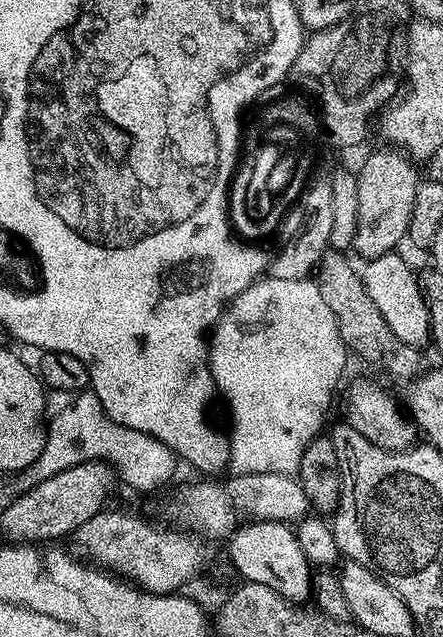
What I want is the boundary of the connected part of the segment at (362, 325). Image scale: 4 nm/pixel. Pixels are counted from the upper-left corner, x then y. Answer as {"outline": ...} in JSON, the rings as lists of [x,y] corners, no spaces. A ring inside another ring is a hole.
{"outline":[[[326,250],[317,271],[317,282],[320,295],[336,317],[340,338],[343,339],[346,350],[352,354],[354,352],[365,361],[380,362],[393,376],[403,381],[412,380],[424,370],[422,350],[395,339],[383,315],[379,314],[379,307],[372,302],[371,295],[367,294],[360,272],[351,268],[344,257],[340,250]]]}

